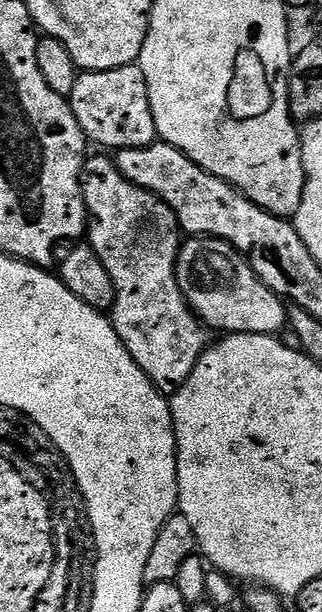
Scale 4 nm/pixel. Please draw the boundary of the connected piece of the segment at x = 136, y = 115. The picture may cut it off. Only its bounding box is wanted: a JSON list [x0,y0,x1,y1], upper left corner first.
[68,64,155,150]

